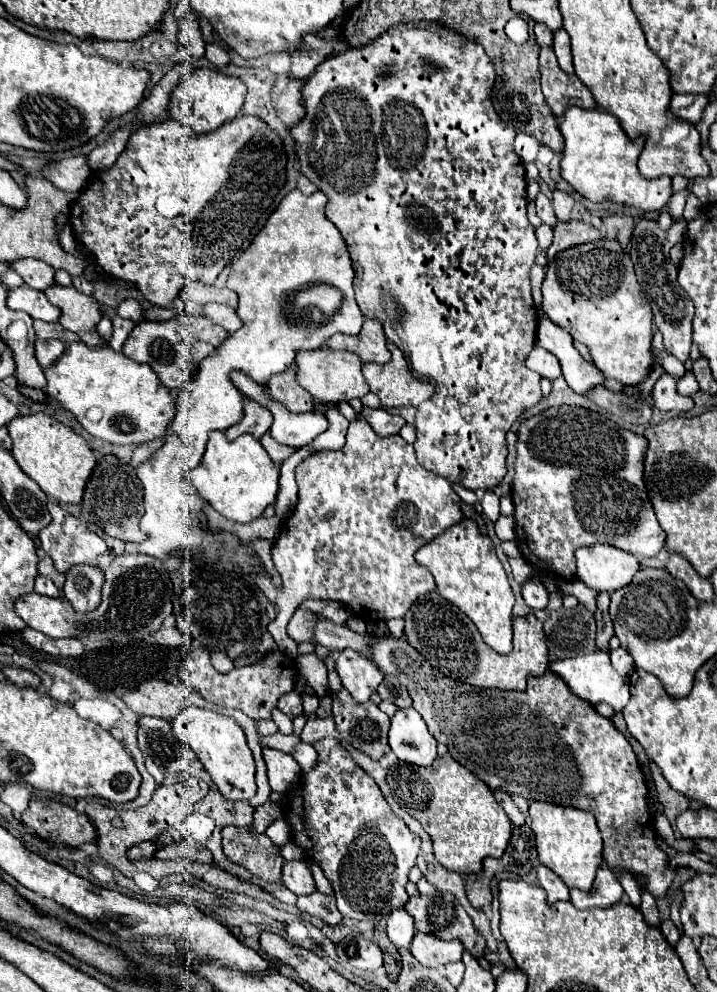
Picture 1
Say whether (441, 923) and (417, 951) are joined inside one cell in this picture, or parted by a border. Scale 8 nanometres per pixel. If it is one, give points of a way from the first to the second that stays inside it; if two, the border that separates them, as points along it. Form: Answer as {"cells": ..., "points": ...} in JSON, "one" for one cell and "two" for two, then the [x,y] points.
{"cells":"two","points":[[417,932],[433,934],[445,941],[459,939],[459,941],[463,944],[465,953]]}

